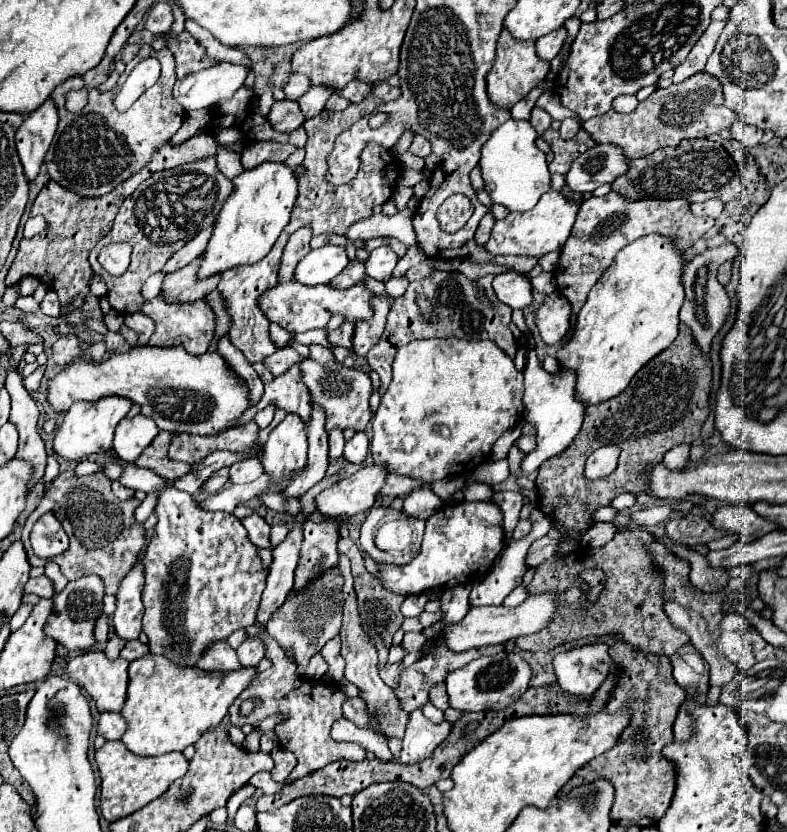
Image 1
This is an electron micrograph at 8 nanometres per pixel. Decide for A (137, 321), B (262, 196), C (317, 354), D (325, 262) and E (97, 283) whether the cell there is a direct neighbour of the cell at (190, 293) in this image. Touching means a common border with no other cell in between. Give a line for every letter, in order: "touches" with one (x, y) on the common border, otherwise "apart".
A: apart
B: touches (206, 277)
C: apart
D: apart
E: apart

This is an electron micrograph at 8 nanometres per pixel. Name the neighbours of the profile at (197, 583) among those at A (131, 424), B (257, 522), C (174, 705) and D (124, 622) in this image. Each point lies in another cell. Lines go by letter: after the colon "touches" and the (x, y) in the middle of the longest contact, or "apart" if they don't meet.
A: touches (122, 460)
B: touches (248, 536)
C: touches (171, 660)
D: touches (142, 594)

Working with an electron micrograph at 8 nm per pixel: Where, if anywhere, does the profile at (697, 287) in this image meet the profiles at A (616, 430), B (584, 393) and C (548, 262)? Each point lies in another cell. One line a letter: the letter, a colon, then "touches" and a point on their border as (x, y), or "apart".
A: touches (694, 337)
B: touches (684, 293)
C: apart

